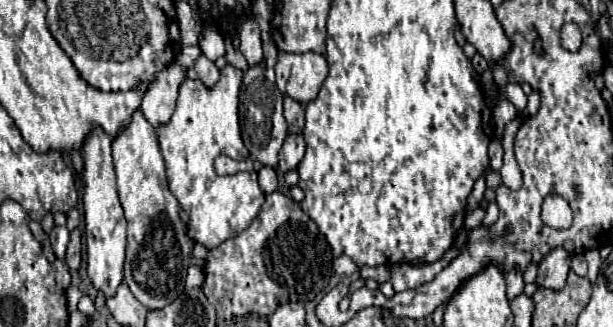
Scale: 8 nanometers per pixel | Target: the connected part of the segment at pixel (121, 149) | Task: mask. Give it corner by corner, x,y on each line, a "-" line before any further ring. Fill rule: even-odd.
142,109
132,113
128,125
112,141
112,157
120,203
128,223
124,283
146,309
162,309
162,305
168,305
184,291
194,243
186,235
186,225
180,219
180,205
168,189
156,129
146,121

